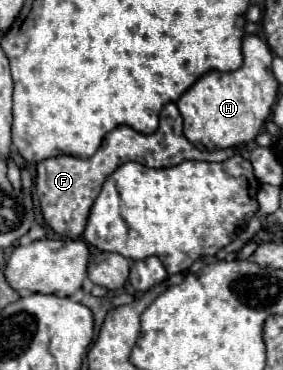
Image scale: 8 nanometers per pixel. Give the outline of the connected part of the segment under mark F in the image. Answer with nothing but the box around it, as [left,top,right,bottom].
[35,103,235,237]

